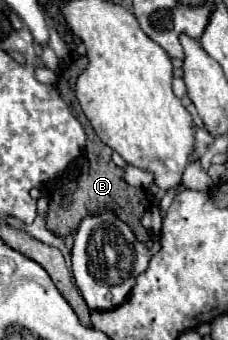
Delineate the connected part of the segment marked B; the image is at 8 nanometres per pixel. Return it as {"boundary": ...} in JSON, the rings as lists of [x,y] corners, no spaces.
{"boundary":[[[80,57],[78,61],[74,61],[68,69],[64,69],[58,77],[58,91],[62,95],[62,99],[72,105],[72,111],[76,113],[76,117],[80,119],[84,131],[86,131],[86,147],[84,147],[84,157],[88,161],[88,169],[82,171],[82,175],[78,177],[78,187],[58,187],[52,191],[52,201],[50,201],[50,209],[48,209],[48,217],[46,217],[46,225],[50,231],[58,233],[58,235],[66,235],[66,233],[72,233],[76,229],[76,225],[86,217],[86,215],[92,215],[92,213],[100,213],[102,207],[114,207],[120,217],[124,217],[124,221],[128,221],[130,229],[134,231],[136,239],[146,243],[148,241],[148,231],[144,229],[142,225],[142,217],[144,213],[150,209],[150,193],[146,189],[136,189],[136,187],[130,187],[126,181],[124,181],[124,173],[122,169],[118,169],[112,159],[110,159],[110,153],[112,149],[108,145],[104,145],[100,139],[94,139],[96,133],[94,129],[90,127],[90,123],[86,121],[76,97],[74,97],[74,83],[76,83],[76,77],[80,75],[80,71],[86,67],[86,57]]]}

